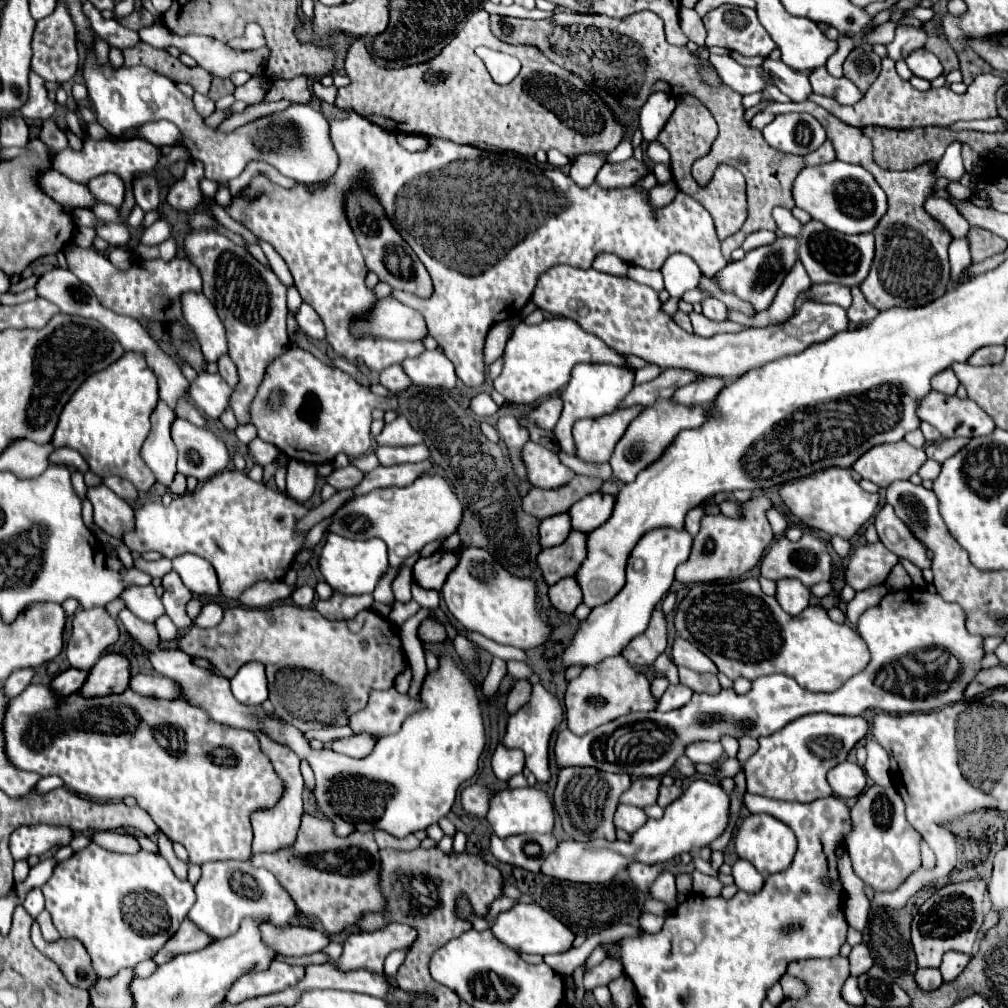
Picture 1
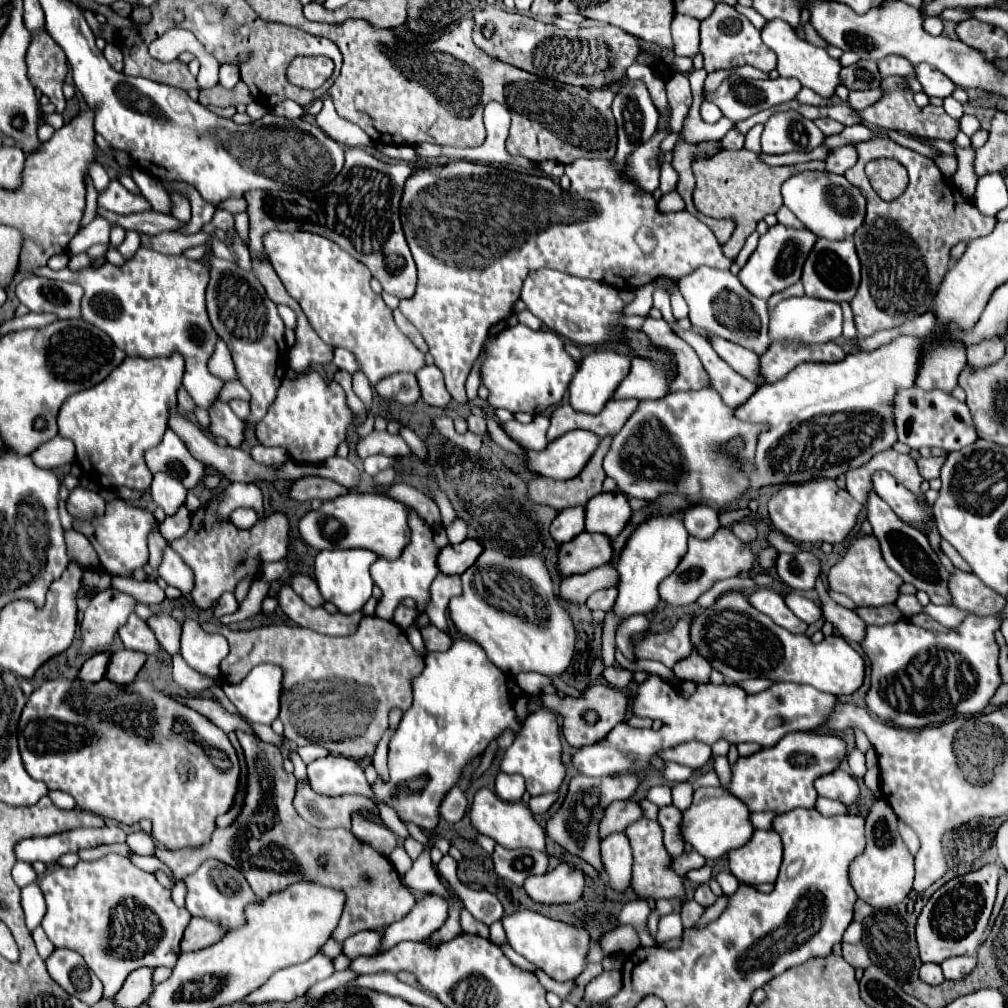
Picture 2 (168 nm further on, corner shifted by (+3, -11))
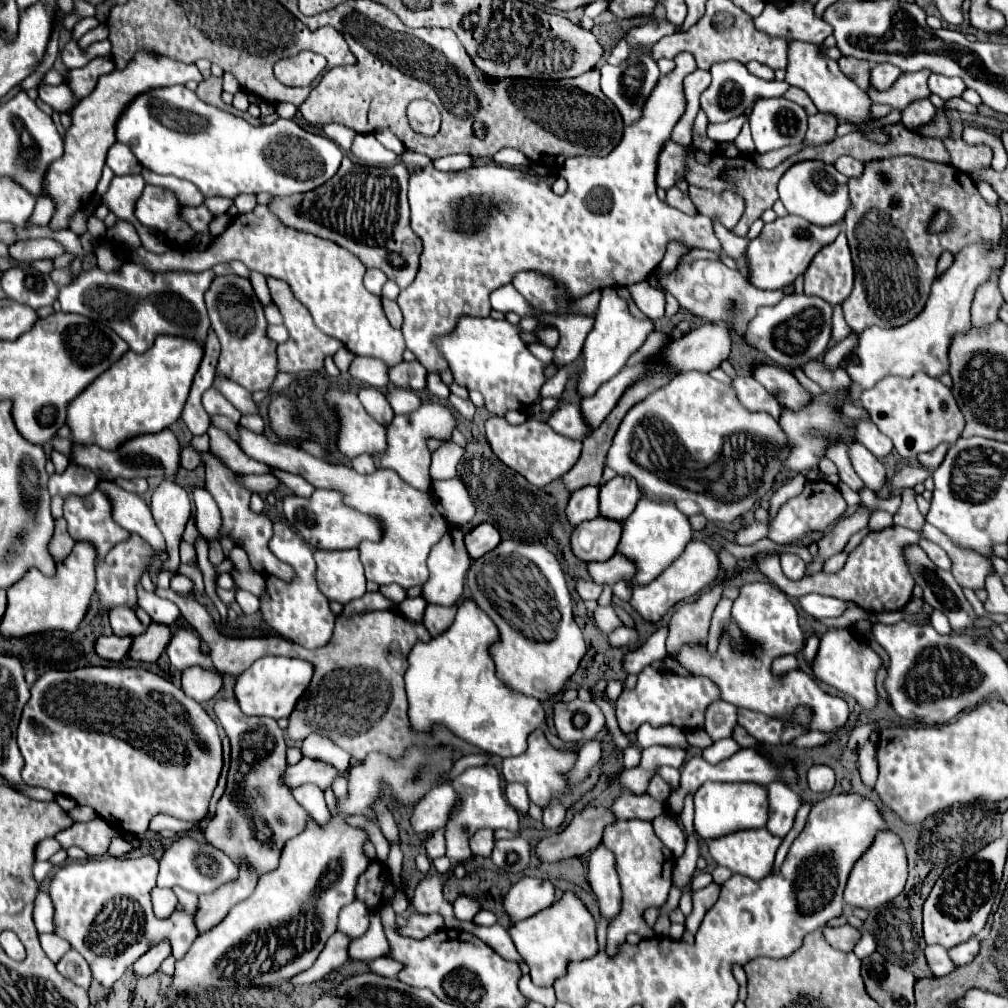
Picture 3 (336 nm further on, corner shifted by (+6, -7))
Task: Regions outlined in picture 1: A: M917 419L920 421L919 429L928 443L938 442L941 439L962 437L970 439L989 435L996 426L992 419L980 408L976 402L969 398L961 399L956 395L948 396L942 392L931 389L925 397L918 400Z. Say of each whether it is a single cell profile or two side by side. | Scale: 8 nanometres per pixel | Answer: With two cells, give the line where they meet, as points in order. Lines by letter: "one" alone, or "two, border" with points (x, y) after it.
A: two, border (920, 423), (929, 423), (943, 438)

